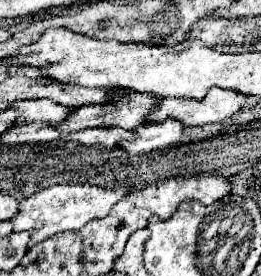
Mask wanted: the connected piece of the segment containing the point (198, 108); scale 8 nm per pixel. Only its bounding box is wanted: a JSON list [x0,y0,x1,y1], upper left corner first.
[146,88,244,126]

